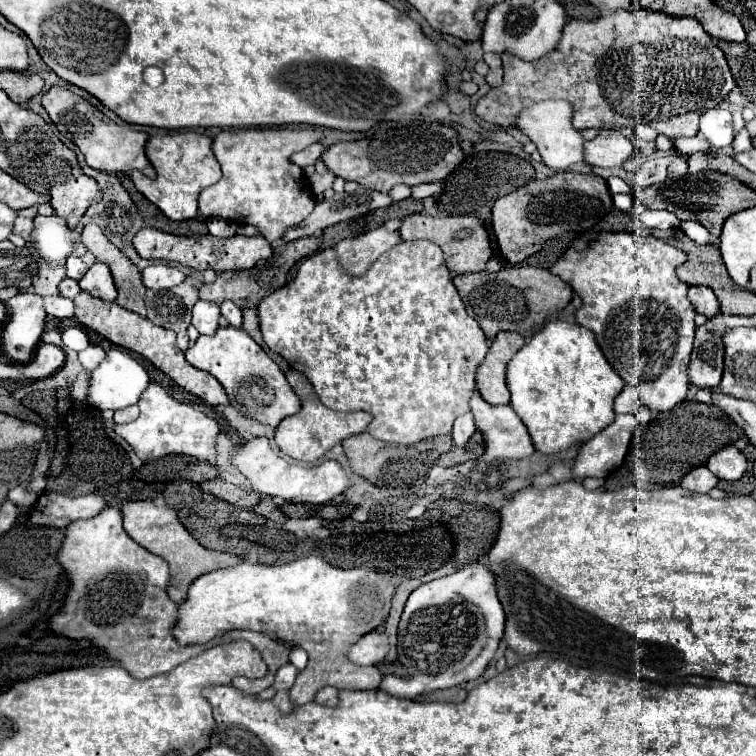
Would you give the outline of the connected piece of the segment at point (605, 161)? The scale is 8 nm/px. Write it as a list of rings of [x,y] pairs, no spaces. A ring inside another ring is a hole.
[[[602,129],[592,141],[586,141],[584,161],[596,167],[620,167],[632,157],[632,141],[614,129]]]

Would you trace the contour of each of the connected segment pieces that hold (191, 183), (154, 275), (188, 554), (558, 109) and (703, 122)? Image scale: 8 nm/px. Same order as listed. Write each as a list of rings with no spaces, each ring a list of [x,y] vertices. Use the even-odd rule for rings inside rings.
[[[194,131],[176,135],[156,135],[150,137],[146,143],[146,157],[154,165],[158,177],[152,181],[144,177],[140,171],[134,171],[132,181],[136,189],[172,221],[196,217],[200,191],[208,185],[214,185],[222,175],[220,165],[212,153],[212,139]]]
[[[154,263],[142,269],[142,281],[150,289],[170,289],[180,285],[184,279],[186,275],[180,269],[164,265],[164,263]]]
[[[128,501],[120,507],[122,511],[122,519],[124,519],[124,529],[126,533],[144,549],[148,549],[150,553],[162,557],[168,565],[170,565],[170,583],[166,587],[168,597],[174,603],[182,603],[186,599],[186,591],[190,587],[190,583],[210,571],[216,569],[224,569],[224,567],[234,567],[238,565],[242,559],[230,553],[222,553],[222,551],[210,551],[206,547],[202,547],[186,529],[184,525],[178,521],[178,515],[174,509],[170,507],[158,507],[152,501]]]
[[[546,99],[546,101],[538,101],[538,103],[532,103],[530,107],[522,109],[516,119],[516,129],[522,131],[538,147],[542,161],[556,171],[570,171],[574,165],[584,163],[582,161],[584,139],[572,125],[572,113],[574,113],[574,109],[572,109],[570,101]]]
[[[714,107],[700,115],[700,131],[714,149],[730,149],[734,139],[732,115],[728,109]]]

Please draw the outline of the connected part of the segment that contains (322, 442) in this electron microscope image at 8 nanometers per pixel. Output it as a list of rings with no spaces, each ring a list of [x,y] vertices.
[[[290,369],[290,371],[286,373],[286,379],[288,379],[290,387],[294,389],[294,393],[300,397],[302,409],[300,409],[296,415],[292,415],[292,417],[282,419],[280,425],[276,427],[276,437],[274,437],[274,441],[276,441],[278,449],[280,449],[284,455],[288,455],[288,457],[292,457],[292,459],[296,459],[296,461],[302,461],[302,463],[314,463],[314,461],[318,461],[324,453],[328,453],[336,443],[344,441],[344,439],[350,437],[350,435],[364,433],[366,427],[370,425],[370,421],[372,421],[372,415],[370,415],[370,413],[364,413],[364,411],[338,413],[338,411],[332,411],[332,409],[324,407],[322,401],[318,399],[318,395],[314,393],[310,381],[308,381],[302,373]]]

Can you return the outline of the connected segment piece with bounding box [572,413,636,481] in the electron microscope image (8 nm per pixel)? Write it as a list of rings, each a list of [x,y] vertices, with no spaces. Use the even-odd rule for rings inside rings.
[[[632,413],[628,415],[616,415],[614,423],[602,429],[598,435],[594,435],[590,441],[586,441],[580,447],[580,453],[574,463],[574,479],[586,479],[586,477],[606,477],[612,469],[620,467],[630,439],[636,429],[636,417]]]

